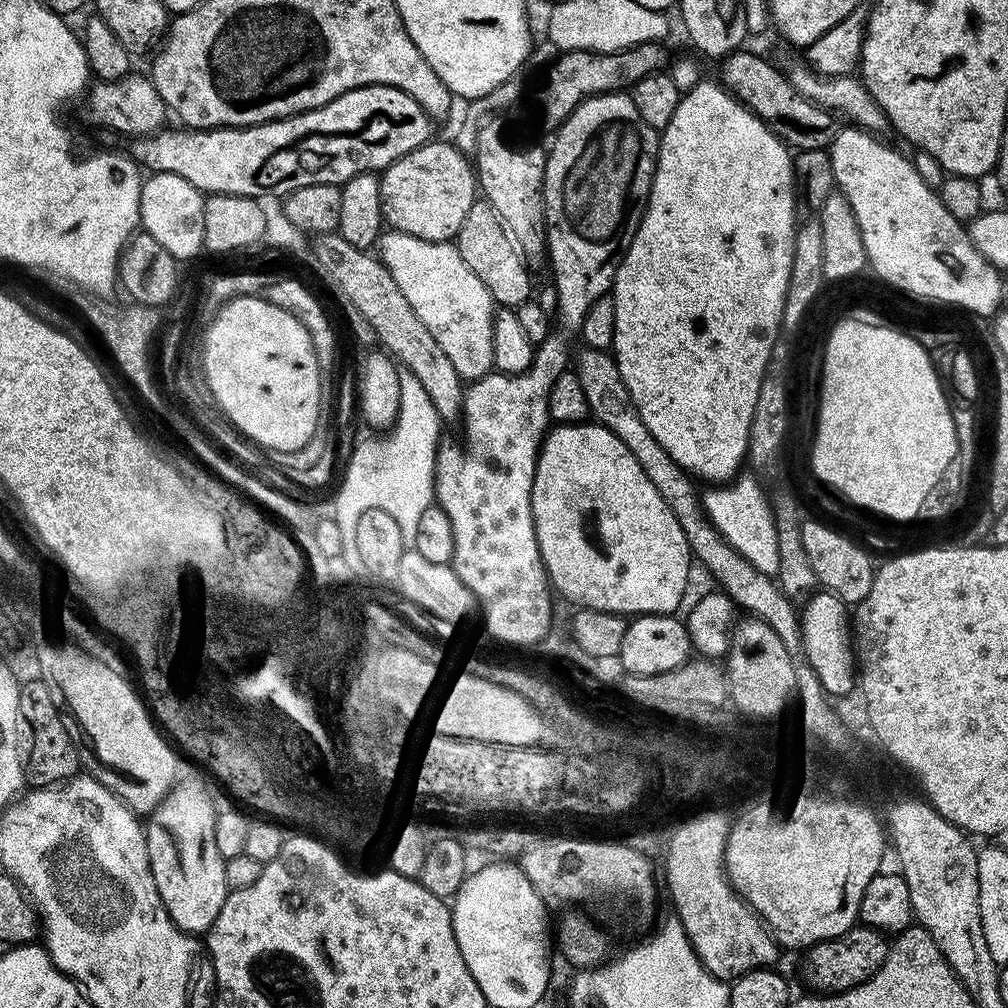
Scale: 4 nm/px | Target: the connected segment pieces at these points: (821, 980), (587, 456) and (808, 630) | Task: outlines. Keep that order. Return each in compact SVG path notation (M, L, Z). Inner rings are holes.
M854 926L832 940L813 944L807 949L805 956L808 957L804 960L804 972L808 975L809 982L816 987L813 989L824 994L835 994L864 984L886 962L890 944L884 940L887 940L885 933L877 928Z
M595 422L578 424L562 424L553 427L544 438L540 448L540 457L534 474L534 490L532 491L532 517L536 523L536 537L540 553L544 559L544 568L548 572L549 581L557 593L560 592L568 600L573 600L580 608L597 608L603 612L619 612L621 614L672 614L684 600L684 591L688 588L688 571L694 565L692 551L688 548L686 534L682 534L682 526L678 526L678 518L674 518L674 510L666 506L666 498L654 490L654 482L646 478L646 470L638 466L638 458L616 437L609 428Z
M827 590L809 596L800 616L800 636L804 639L803 659L814 670L829 697L855 693L858 688L858 657L854 651L854 628L844 601Z

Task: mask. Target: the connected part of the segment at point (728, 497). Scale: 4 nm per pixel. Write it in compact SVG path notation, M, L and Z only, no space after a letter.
M741 475L739 478L733 479L731 482L725 483L723 486L712 486L707 493L703 493L704 513L708 515L708 520L722 534L722 538L730 546L734 546L734 550L738 550L738 554L742 554L742 558L749 560L755 568L762 570L768 576L775 577L779 570L779 554L778 554L778 538L773 528L773 505L764 497L764 492L760 489L760 484L755 475Z

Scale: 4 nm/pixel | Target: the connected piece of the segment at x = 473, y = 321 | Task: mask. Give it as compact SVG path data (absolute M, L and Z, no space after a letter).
M388 230L380 237L379 248L379 259L383 260L390 270L394 282L398 282L398 290L402 290L402 294L406 294L406 302L410 302L414 314L418 314L418 318L422 318L426 330L430 330L430 334L434 334L434 342L438 342L438 346L442 346L446 358L450 358L454 370L458 370L460 379L465 382L480 380L493 371L492 317L494 301L490 290L486 290L486 286L482 286L480 279L474 275L474 270L470 270L470 266L466 266L466 262L462 262L462 254L458 254L455 243L443 240L430 242L422 238L414 238L405 232Z

